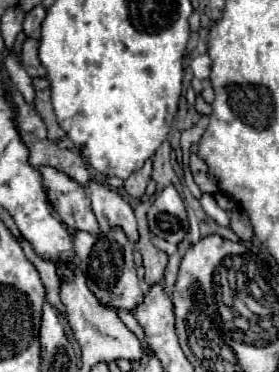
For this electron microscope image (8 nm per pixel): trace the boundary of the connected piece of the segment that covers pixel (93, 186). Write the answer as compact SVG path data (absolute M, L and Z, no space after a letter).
M89 180L87 192L91 198L91 208L99 220L99 226L103 230L109 230L109 226L119 226L127 234L131 242L137 240L137 222L133 216L133 210L129 202L109 186L105 186L99 180Z

